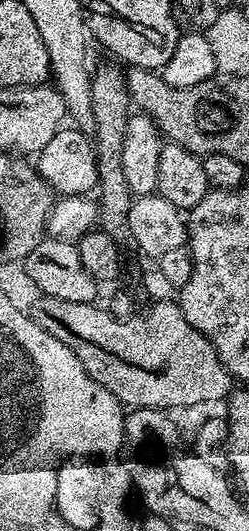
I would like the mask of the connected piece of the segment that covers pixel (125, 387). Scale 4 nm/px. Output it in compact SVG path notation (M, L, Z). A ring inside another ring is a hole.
M46 296L36 299L35 307L29 310L32 320L41 324L49 336L61 340L65 348L72 350L77 360L81 360L87 375L101 384L101 388L109 391L124 407L199 406L202 402L222 403L232 393L233 379L230 372L221 364L209 340L205 340L205 336L197 332L189 320L185 320L174 301L156 301L141 316L117 319L107 308L102 305L99 307L95 302L57 300Z

